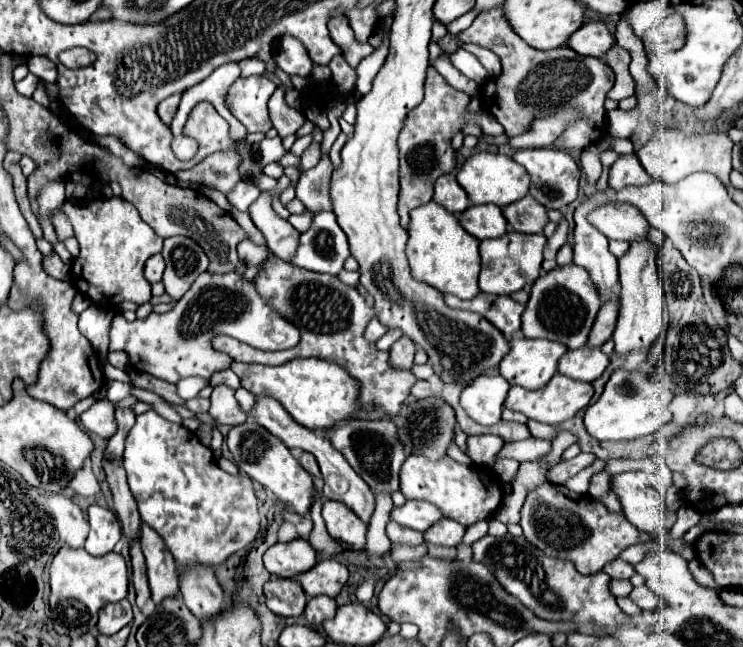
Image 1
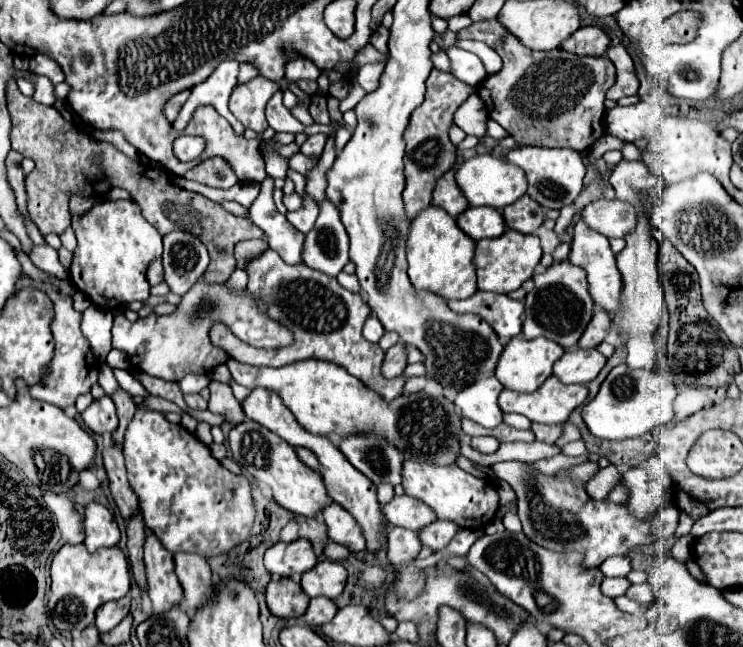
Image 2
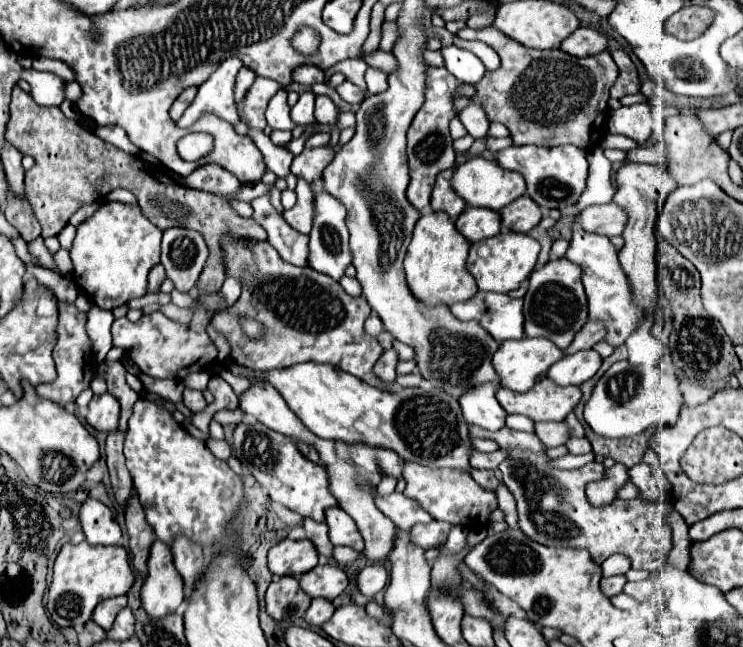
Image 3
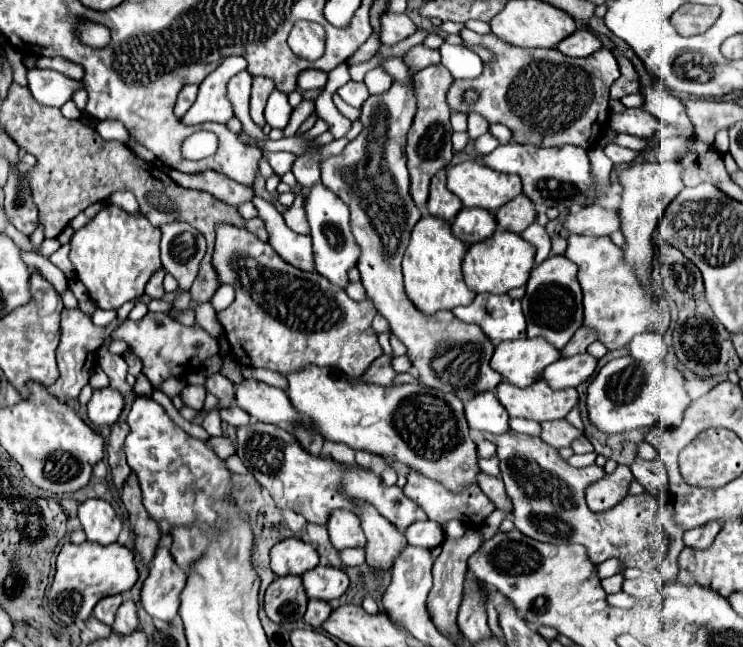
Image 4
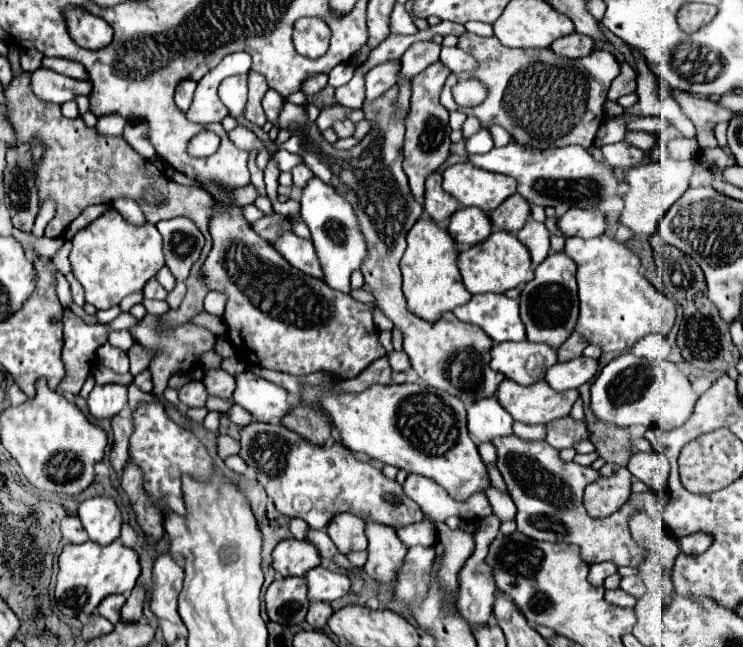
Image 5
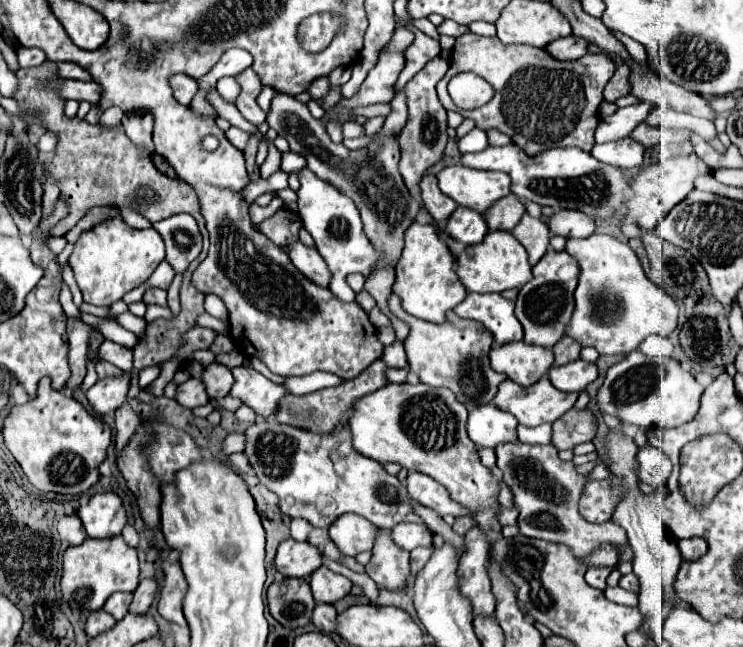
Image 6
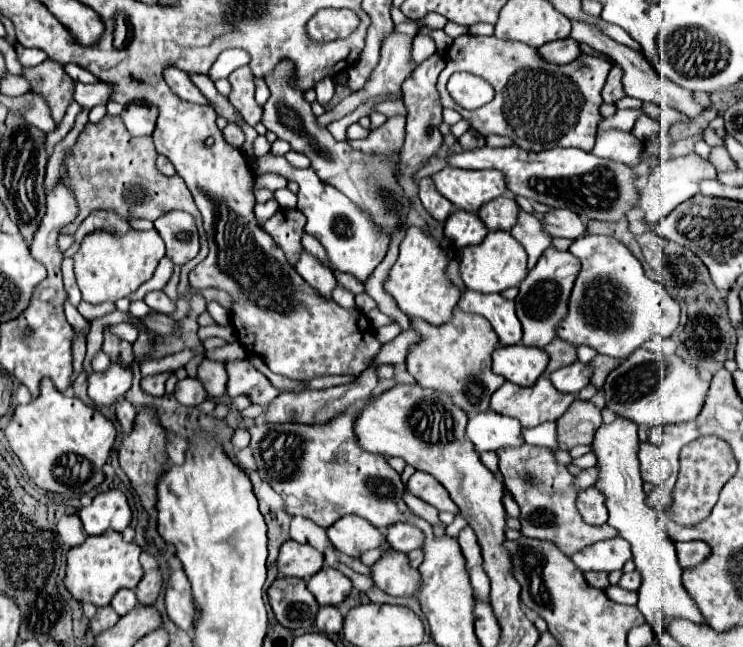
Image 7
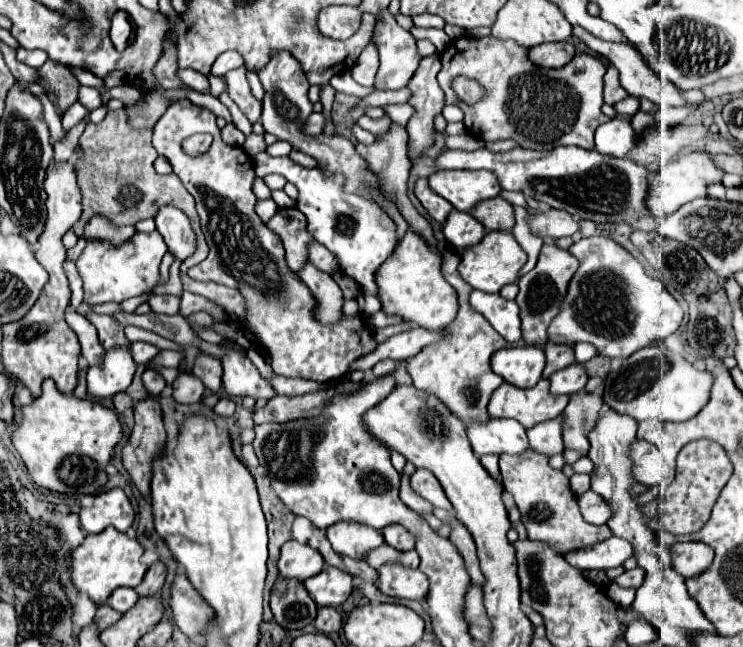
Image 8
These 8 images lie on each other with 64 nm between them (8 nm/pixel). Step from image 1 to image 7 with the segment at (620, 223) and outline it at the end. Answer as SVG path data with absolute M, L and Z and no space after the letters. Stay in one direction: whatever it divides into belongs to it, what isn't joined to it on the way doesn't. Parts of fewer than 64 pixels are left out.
M548 210L542 220L542 228L552 238L570 238L576 240L586 234L586 224L570 210Z

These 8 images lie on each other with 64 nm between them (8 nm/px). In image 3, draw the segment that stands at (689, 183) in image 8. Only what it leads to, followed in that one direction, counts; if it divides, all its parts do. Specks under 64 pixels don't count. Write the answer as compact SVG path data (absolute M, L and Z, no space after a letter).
M628 162L616 172L616 184L618 192L614 196L614 202L622 206L628 214L628 224L622 232L624 248L618 254L618 260L624 268L624 272L630 278L632 292L636 298L636 304L644 308L644 312L654 312L656 300L658 300L658 284L656 284L656 216L660 214L660 208L664 200L670 196L670 192L676 190L676 180L670 176L666 164L634 164Z

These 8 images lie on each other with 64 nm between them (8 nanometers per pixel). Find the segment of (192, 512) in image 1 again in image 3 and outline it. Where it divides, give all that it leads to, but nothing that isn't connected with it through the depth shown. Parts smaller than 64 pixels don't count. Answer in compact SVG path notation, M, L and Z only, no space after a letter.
M139 398L133 406L132 416L130 416L128 421L128 432L126 432L126 442L124 442L124 456L126 456L126 466L128 466L130 474L132 474L134 486L136 486L136 490L138 490L140 504L144 506L146 520L152 524L152 528L154 528L154 532L156 532L158 540L162 540L162 542L168 542L168 544L170 544L170 542L174 542L174 538L176 538L176 536L184 534L184 536L192 538L194 542L198 542L198 544L202 544L202 546L212 546L214 542L218 542L218 540L226 540L226 538L228 538L228 532L226 532L228 522L238 514L240 502L244 500L242 480L240 480L240 476L238 476L238 474L234 474L234 472L228 468L228 464L226 464L224 460L218 460L218 458L208 450L208 446L206 446L204 442L194 440L194 438L192 438L192 436L190 436L190 434L188 434L188 432L186 432L186 430L184 430L184 428L182 428L182 426L173 419L170 412L163 409L162 406L146 400L146 398Z

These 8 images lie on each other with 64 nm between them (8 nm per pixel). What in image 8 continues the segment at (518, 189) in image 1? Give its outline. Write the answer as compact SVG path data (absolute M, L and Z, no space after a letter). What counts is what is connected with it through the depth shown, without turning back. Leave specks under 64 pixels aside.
M438 170L428 178L430 188L456 210L468 212L480 200L500 194L498 178L488 170Z

